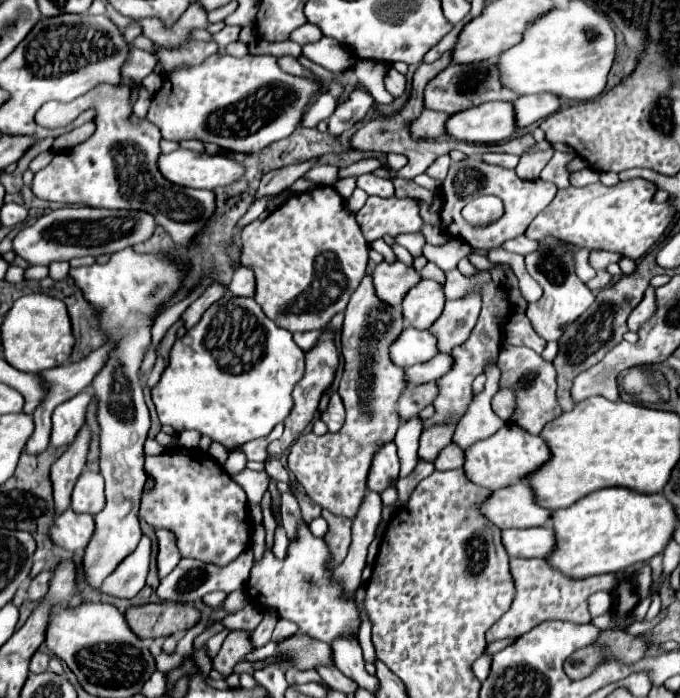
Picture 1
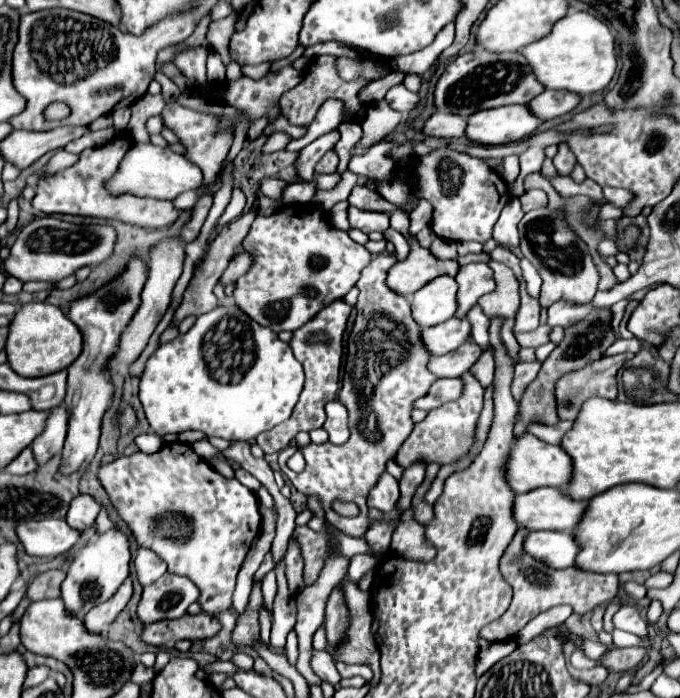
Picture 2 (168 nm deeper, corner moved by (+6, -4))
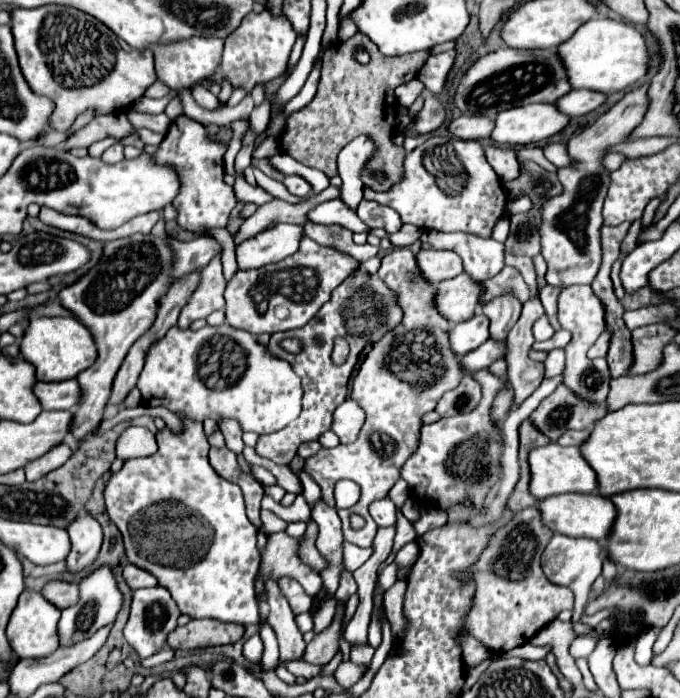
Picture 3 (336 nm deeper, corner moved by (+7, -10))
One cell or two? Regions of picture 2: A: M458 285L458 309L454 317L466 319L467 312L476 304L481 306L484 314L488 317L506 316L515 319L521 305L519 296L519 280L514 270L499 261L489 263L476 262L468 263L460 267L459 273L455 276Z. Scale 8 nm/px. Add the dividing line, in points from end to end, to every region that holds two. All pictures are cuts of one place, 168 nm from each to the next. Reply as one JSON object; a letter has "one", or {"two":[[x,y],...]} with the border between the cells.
{"A":{"two":[[488,263],[493,273],[495,286],[492,291],[485,293],[477,301],[478,303]]}}

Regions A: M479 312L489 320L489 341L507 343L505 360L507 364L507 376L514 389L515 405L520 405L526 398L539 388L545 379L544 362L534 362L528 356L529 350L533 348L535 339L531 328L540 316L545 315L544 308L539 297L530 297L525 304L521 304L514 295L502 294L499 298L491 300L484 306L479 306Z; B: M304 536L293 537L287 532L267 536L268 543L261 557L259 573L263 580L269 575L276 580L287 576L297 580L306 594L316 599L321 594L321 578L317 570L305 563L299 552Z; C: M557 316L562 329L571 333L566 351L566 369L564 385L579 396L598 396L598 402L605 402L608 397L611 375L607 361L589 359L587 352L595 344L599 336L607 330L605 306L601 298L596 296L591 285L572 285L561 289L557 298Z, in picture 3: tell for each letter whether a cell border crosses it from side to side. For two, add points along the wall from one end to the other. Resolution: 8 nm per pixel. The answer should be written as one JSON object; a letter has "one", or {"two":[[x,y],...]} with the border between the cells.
{"A":{"two":[[523,304],[520,315],[507,333],[506,341]]},"B":"one","C":"one"}

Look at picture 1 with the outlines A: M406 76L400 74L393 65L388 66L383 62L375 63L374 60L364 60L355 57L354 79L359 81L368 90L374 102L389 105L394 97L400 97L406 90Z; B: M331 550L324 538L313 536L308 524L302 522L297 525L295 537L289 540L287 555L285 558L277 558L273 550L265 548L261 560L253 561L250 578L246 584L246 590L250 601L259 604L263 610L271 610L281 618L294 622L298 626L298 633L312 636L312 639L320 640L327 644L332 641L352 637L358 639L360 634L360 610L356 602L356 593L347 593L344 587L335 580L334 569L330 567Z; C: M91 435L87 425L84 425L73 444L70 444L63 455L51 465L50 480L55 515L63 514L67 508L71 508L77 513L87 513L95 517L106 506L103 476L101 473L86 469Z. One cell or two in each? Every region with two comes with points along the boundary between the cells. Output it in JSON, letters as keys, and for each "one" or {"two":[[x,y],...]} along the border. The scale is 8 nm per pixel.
{"A":{"two":[[389,66],[383,76],[383,85],[394,96]]},"B":"one","C":{"two":[[86,469],[78,476],[74,483],[70,496],[70,507]]}}

